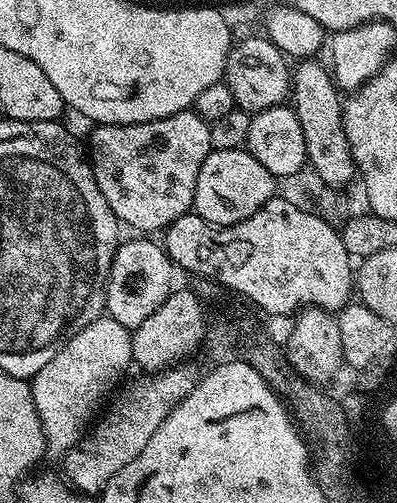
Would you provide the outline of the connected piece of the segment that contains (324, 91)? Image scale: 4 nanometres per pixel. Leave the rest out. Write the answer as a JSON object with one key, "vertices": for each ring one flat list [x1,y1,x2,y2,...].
{"vertices":[[315,58,295,64,290,75,290,106,302,125,302,137,306,137,307,166,321,179,325,188,347,188,351,179,357,178,356,162,350,153,350,145,344,132,344,104,342,92,336,86,332,72]]}

